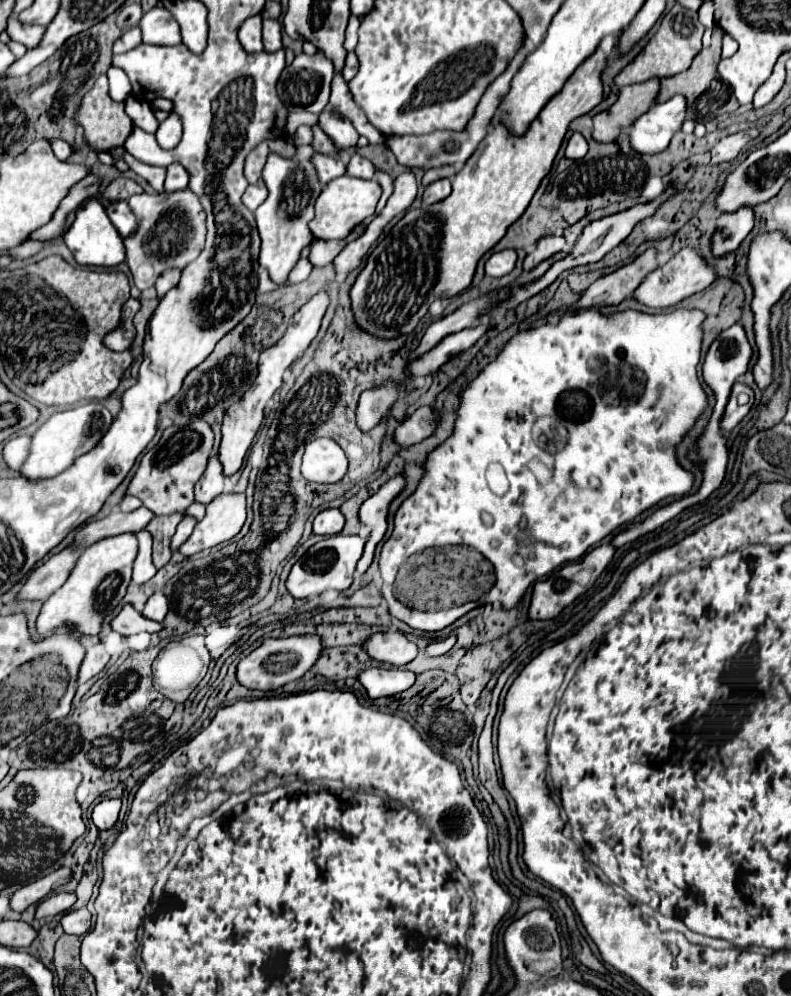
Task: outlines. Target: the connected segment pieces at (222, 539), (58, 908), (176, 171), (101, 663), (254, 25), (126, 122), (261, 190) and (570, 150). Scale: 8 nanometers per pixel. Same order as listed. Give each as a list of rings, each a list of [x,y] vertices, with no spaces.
[[[222,493],[206,505],[206,515],[196,523],[194,533],[180,547],[180,553],[190,557],[198,551],[216,547],[234,539],[246,521],[246,493]]]
[[[54,893],[50,897],[46,897],[44,901],[40,901],[38,909],[36,909],[36,919],[44,919],[44,917],[54,917],[60,913],[66,913],[76,901],[74,893]]]
[[[172,163],[168,167],[168,175],[166,175],[166,187],[174,187],[174,191],[184,191],[188,189],[188,173],[182,165]]]
[[[102,643],[86,649],[84,663],[82,663],[80,671],[78,671],[78,683],[86,683],[94,675],[98,675],[106,667],[106,663],[108,663],[108,655],[104,653],[104,645]]]
[[[262,15],[246,19],[238,31],[238,41],[246,53],[262,51]]]
[[[106,75],[86,93],[76,121],[84,127],[84,137],[96,151],[122,147],[132,131],[132,119],[124,113],[124,103],[116,103],[108,95]]]
[[[250,185],[250,187],[246,189],[246,193],[242,195],[242,203],[244,203],[250,211],[256,211],[258,205],[266,199],[266,195],[268,195],[268,191],[266,191],[264,185]]]
[[[574,133],[574,135],[570,137],[570,141],[568,141],[566,157],[573,161],[578,161],[586,155],[586,151],[588,151],[588,143],[586,143],[586,139],[584,139],[580,133]]]

